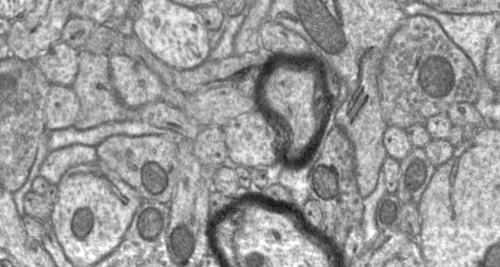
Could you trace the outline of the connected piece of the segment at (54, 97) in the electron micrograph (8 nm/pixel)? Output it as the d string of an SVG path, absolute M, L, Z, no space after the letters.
M52 84L45 105L46 130L65 129L74 125L80 112L80 101L69 86Z

